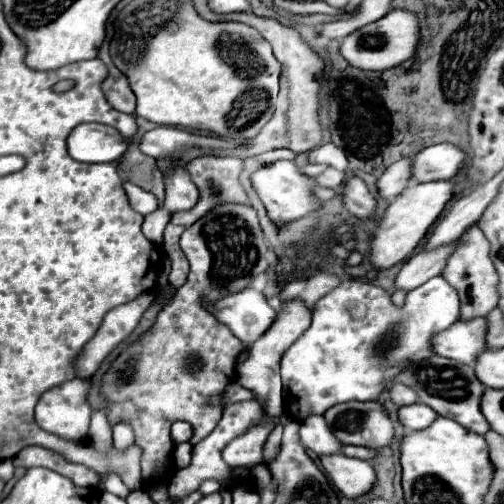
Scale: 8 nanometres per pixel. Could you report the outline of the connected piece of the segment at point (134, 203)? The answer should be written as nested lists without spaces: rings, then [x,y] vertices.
[[[123,183],[123,187],[125,187],[125,193],[129,197],[129,205],[137,213],[149,215],[151,211],[155,211],[159,207],[159,201],[157,201],[157,197],[153,193],[149,193],[149,191],[133,185],[133,183]]]

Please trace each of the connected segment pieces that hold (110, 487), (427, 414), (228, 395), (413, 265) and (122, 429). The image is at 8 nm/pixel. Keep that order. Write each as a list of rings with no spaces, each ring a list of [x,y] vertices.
[[[111,471],[105,473],[103,489],[109,491],[109,493],[113,493],[113,495],[119,495],[119,497],[123,497],[123,499],[131,493],[131,491],[125,487],[125,483],[119,479],[119,475],[117,475],[117,473],[111,473]]]
[[[413,403],[413,405],[407,405],[407,407],[399,407],[397,417],[399,417],[399,423],[407,431],[419,431],[423,427],[429,427],[439,415],[423,403]]]
[[[231,383],[231,385],[227,385],[227,389],[225,389],[225,393],[223,393],[221,405],[227,407],[227,405],[231,405],[231,403],[237,403],[237,401],[243,401],[243,399],[251,399],[251,397],[255,397],[251,391],[247,391],[245,387],[241,387],[241,385],[237,385],[237,383]]]
[[[449,243],[447,247],[439,247],[439,251],[431,251],[431,253],[415,253],[413,257],[409,257],[399,275],[395,277],[395,291],[403,289],[403,291],[411,291],[419,285],[423,285],[425,281],[429,281],[431,277],[439,275],[439,271],[443,269],[443,263],[447,259],[447,255],[451,253],[451,247],[455,247],[455,243]]]
[[[125,423],[115,425],[113,427],[113,439],[115,439],[115,447],[119,451],[125,451],[127,447],[131,447],[131,443],[133,443],[133,431],[131,431],[131,427],[125,425]]]

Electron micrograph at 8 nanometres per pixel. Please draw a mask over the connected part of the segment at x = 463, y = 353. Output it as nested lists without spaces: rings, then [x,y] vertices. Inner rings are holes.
[[[485,319],[453,323],[449,329],[431,337],[431,351],[435,355],[467,365],[473,365],[485,349]]]

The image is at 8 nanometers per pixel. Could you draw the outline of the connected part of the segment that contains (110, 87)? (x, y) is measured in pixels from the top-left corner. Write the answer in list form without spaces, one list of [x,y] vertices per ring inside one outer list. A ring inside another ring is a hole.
[[[113,22],[107,25],[107,38],[103,41],[98,58],[108,67],[107,77],[101,83],[101,89],[105,93],[105,99],[109,105],[121,113],[133,113],[135,111],[135,95],[127,79],[115,69],[112,59],[109,55],[109,40],[114,35]]]

